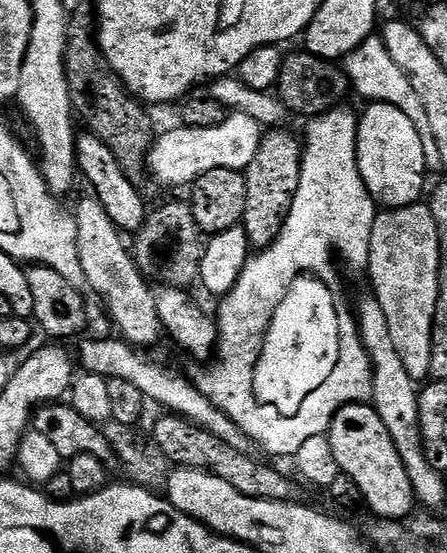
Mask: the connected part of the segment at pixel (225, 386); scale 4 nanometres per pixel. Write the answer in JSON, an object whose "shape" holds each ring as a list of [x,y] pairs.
{"shape":[[[339,105],[332,111],[326,111],[322,115],[315,115],[309,120],[304,134],[304,150],[302,153],[302,172],[300,173],[300,185],[294,194],[292,209],[284,221],[284,229],[280,229],[280,237],[272,241],[272,245],[261,248],[257,253],[251,254],[246,263],[246,267],[240,273],[239,280],[235,287],[226,295],[221,296],[216,311],[216,324],[218,326],[218,346],[216,348],[216,359],[219,363],[211,362],[210,371],[202,371],[196,378],[196,385],[204,397],[208,397],[215,405],[258,446],[263,447],[270,455],[286,455],[292,457],[304,441],[309,441],[311,437],[325,435],[330,430],[332,421],[341,407],[346,407],[350,403],[365,403],[374,393],[374,367],[370,363],[370,355],[364,349],[362,338],[358,335],[358,320],[352,310],[352,303],[346,300],[346,291],[342,288],[342,279],[338,276],[338,271],[334,268],[334,251],[339,251],[346,258],[346,263],[350,267],[370,266],[370,242],[372,241],[372,225],[376,214],[376,204],[374,198],[368,193],[364,181],[360,177],[358,168],[358,120],[357,114],[353,115],[350,111],[345,111],[345,106]]]}

